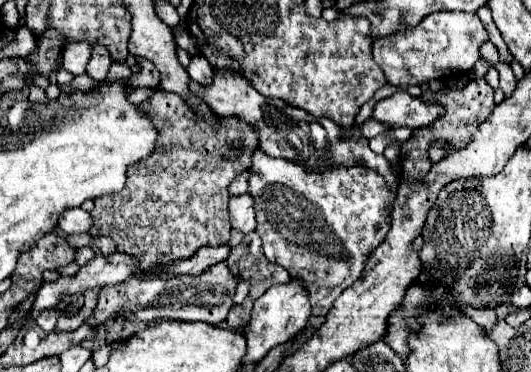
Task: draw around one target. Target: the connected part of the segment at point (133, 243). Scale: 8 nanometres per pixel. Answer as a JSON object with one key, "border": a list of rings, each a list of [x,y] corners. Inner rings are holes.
{"border":[[[157,90],[149,100],[141,102],[139,112],[147,112],[155,128],[159,128],[155,152],[147,160],[139,160],[139,164],[131,164],[131,168],[127,168],[127,184],[123,192],[117,192],[115,196],[99,196],[99,200],[95,200],[89,236],[109,236],[117,244],[119,252],[137,260],[139,272],[151,272],[171,264],[173,260],[191,258],[201,246],[221,246],[229,242],[231,224],[227,188],[241,172],[251,168],[251,152],[259,148],[259,134],[255,134],[255,128],[241,118],[219,116],[217,124],[207,124],[201,116],[191,112],[187,100],[163,90]]]}

